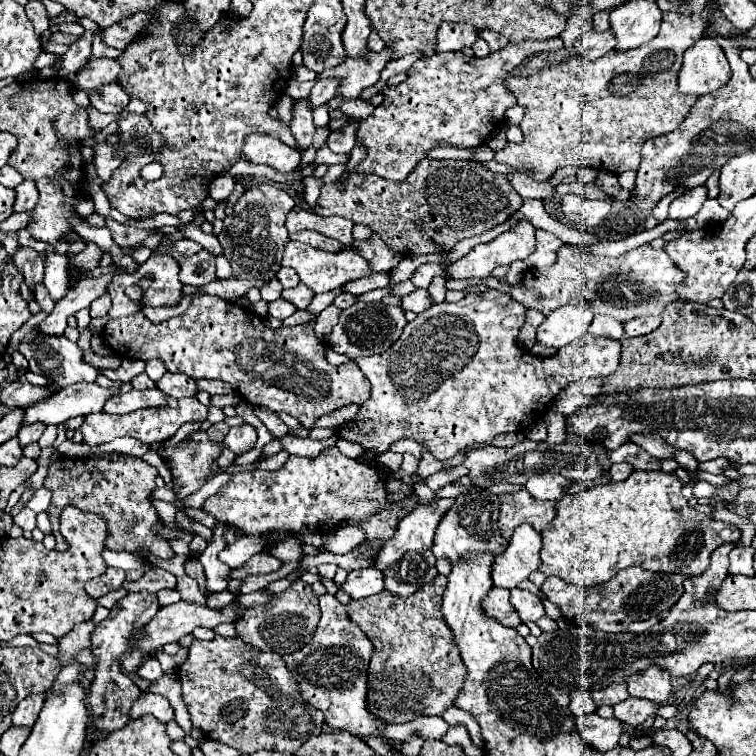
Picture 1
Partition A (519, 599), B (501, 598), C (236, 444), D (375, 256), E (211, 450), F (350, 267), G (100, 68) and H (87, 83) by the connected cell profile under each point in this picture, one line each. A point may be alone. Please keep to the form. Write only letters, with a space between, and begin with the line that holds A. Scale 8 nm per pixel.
A
B
C
D
E
F
G H

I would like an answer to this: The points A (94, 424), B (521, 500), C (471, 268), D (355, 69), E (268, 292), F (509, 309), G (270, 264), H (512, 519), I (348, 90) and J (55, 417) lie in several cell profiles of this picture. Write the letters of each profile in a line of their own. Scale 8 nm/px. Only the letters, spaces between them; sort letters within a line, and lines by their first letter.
A
B H
C
D I
E
F
G
J

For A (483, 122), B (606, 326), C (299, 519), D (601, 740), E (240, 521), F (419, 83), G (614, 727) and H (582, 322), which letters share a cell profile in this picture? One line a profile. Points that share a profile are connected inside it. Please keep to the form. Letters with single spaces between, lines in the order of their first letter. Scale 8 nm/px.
A F
B
C E
D G
H

